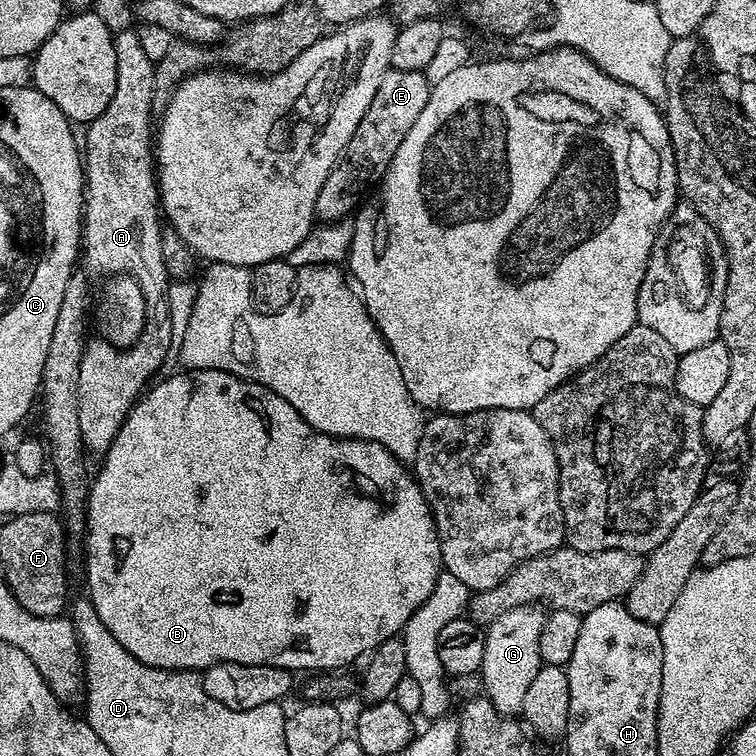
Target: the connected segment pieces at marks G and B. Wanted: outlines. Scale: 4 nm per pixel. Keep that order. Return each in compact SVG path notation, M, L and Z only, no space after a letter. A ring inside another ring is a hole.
M535 604L518 606L508 610L492 624L487 625L484 641L486 650L482 654L482 666L478 673L483 695L503 716L515 717L521 711L526 690L537 677L542 661L538 650L538 638L542 638L542 626L546 615L543 607Z
M179 370L173 376L165 378L161 384L153 383L145 391L144 395L136 401L136 405L129 412L126 422L121 426L114 442L108 447L108 451L103 453L104 465L100 468L100 473L95 473L88 489L88 510L86 513L86 545L88 544L88 592L94 610L98 610L98 618L102 618L102 626L134 654L140 662L146 662L146 666L155 668L165 668L171 672L186 672L189 670L203 670L215 664L225 662L238 662L246 666L278 666L289 670L296 668L309 668L309 673L316 674L321 670L344 670L347 664L355 662L359 656L367 657L376 651L376 647L382 642L399 637L407 619L414 614L418 606L426 601L430 592L434 590L435 583L442 571L440 563L440 539L436 533L436 523L432 517L430 506L420 489L420 483L416 481L415 475L408 472L405 465L394 454L390 454L388 448L383 448L378 442L373 440L338 440L334 436L327 436L321 432L315 432L313 428L274 390L270 390L261 384L255 384L253 380L243 380L229 372L222 370Z

